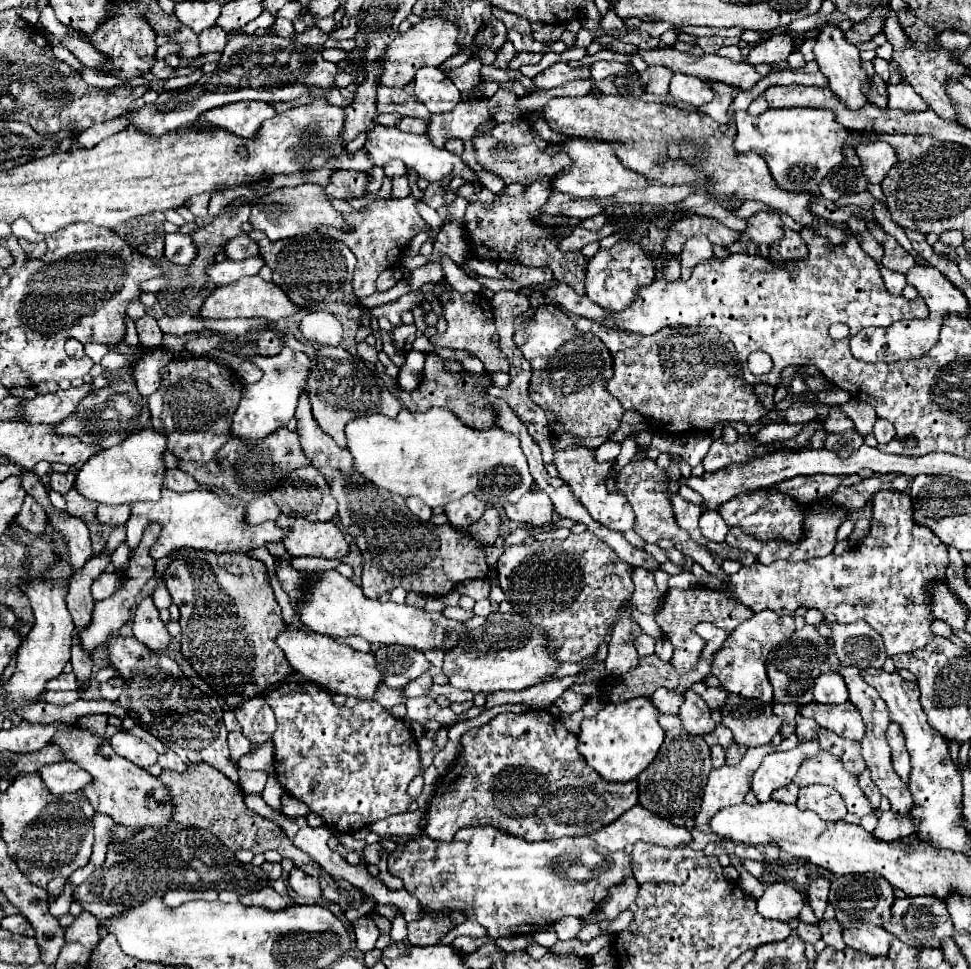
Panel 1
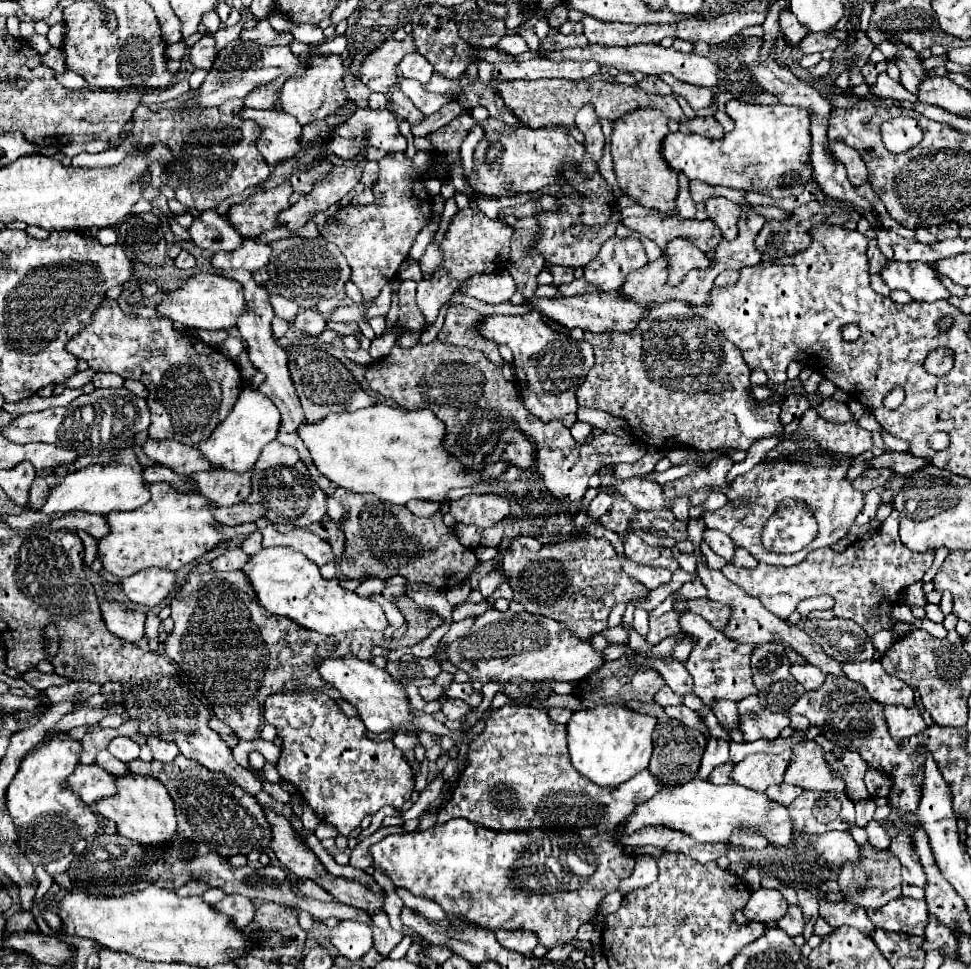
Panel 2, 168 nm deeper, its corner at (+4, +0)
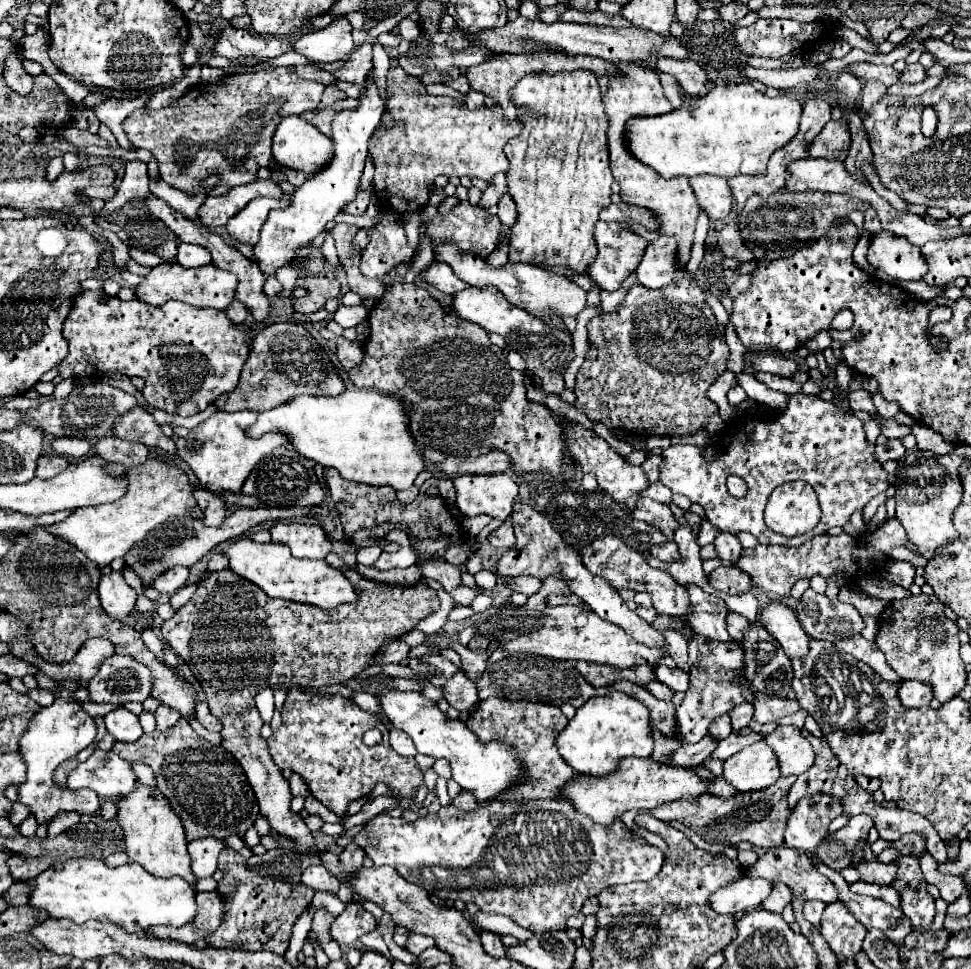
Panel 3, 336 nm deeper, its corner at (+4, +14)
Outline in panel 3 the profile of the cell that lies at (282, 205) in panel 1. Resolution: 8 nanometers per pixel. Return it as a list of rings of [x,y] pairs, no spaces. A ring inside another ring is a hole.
[[[257,178],[255,182],[249,182],[243,186],[235,186],[223,196],[215,196],[215,198],[205,200],[205,204],[201,206],[201,212],[199,212],[201,222],[209,228],[225,226],[229,218],[239,214],[257,196],[281,198],[283,190],[273,180],[263,180],[263,178]]]

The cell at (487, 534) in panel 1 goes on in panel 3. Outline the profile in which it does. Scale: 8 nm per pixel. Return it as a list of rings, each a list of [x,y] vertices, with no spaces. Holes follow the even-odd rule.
[[[503,522],[501,526],[497,526],[489,536],[487,540],[491,542],[491,546],[495,548],[509,548],[515,544],[515,534],[513,534],[513,528],[511,528],[511,522]]]

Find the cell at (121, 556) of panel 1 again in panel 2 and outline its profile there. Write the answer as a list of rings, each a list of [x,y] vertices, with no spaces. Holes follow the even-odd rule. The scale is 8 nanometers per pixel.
[[[141,570],[123,580],[123,590],[131,602],[155,608],[171,594],[175,582],[177,578],[169,570]]]

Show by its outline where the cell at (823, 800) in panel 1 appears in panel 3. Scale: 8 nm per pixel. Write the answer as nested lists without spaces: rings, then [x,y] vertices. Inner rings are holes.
[[[829,794],[801,798],[789,814],[785,846],[799,852],[815,852],[827,838],[829,824],[843,812],[843,802]]]

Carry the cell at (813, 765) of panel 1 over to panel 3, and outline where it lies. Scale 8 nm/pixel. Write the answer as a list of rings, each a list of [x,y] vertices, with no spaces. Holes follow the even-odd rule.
[[[777,726],[767,736],[769,746],[777,752],[781,776],[799,776],[801,772],[809,770],[815,760],[815,752],[811,742],[801,734],[795,726]]]

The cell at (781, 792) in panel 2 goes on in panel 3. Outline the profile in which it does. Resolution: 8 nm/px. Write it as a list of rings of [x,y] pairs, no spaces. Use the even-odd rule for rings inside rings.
[[[793,776],[779,778],[769,788],[763,788],[761,792],[743,792],[737,794],[731,800],[705,794],[697,804],[661,804],[649,814],[663,822],[681,822],[689,830],[693,830],[697,836],[711,844],[725,844],[725,846],[737,846],[739,842],[751,842],[757,848],[777,848],[783,844],[783,830],[789,818],[789,804],[787,794],[793,786]]]

